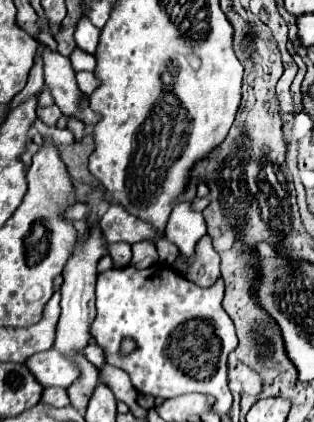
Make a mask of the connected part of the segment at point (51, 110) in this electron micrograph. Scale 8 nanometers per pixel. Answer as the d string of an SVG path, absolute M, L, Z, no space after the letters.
M47 106L47 108L37 108L37 116L47 124L47 126L55 126L59 116L61 116L61 110L59 106Z

